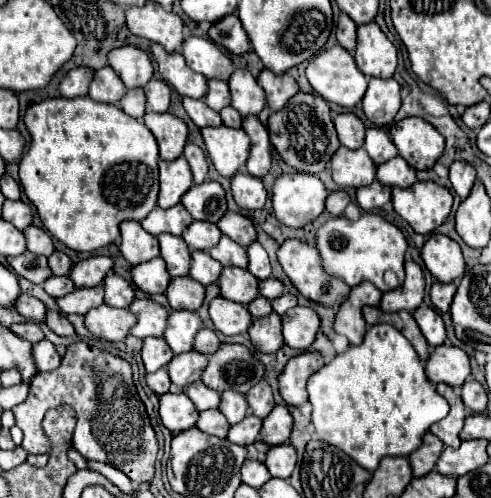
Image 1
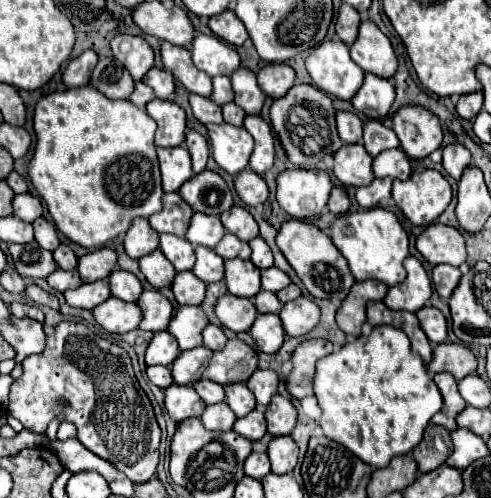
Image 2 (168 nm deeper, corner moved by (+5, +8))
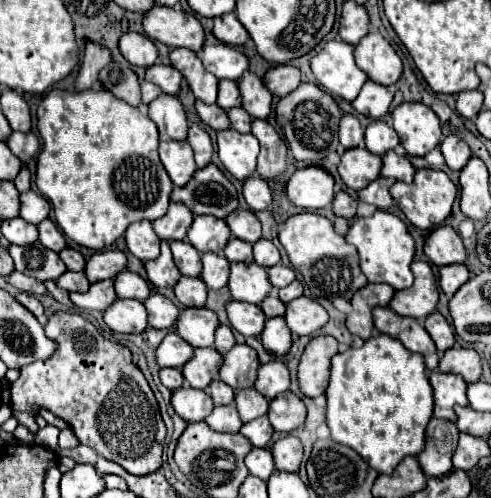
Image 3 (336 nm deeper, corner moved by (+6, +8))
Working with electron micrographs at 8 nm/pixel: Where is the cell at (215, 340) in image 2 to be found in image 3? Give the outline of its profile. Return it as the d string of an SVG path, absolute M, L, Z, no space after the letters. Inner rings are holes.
M218 326L216 328L216 334L214 334L214 348L220 352L220 354L226 354L234 344L234 336L232 336L232 330L228 326Z

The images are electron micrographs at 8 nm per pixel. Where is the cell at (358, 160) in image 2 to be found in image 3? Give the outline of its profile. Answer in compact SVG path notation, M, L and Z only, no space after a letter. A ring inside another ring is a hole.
M358 146L358 148L344 150L342 160L338 164L338 174L348 188L362 190L380 176L380 166L382 166L380 156Z

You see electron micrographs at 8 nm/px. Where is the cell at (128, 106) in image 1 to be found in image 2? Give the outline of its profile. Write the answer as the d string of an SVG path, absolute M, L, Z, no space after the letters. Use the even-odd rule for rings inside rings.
M137 82L137 84L135 84L135 92L131 94L131 102L133 102L137 108L145 108L145 104L151 102L153 98L155 98L155 94L153 94L153 90L151 90L147 84L143 84L143 82Z

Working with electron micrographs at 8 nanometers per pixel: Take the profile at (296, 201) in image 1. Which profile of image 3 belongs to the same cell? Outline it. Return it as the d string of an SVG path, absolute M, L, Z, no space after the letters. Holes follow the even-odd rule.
M318 166L298 168L286 184L288 200L308 212L328 206L334 198L334 178Z

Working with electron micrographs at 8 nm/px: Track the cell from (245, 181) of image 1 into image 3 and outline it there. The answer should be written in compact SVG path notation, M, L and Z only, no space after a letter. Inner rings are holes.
M250 176L244 180L244 188L242 188L244 200L250 206L250 210L258 212L258 210L266 210L268 204L272 202L272 194L270 188L266 184L266 180L262 180L260 176Z

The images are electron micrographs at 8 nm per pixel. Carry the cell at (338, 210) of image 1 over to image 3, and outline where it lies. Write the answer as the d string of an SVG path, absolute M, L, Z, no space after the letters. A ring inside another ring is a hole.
M338 192L334 196L334 202L332 202L332 210L336 216L342 216L346 220L354 218L356 216L356 200L352 196L348 196L346 192Z

